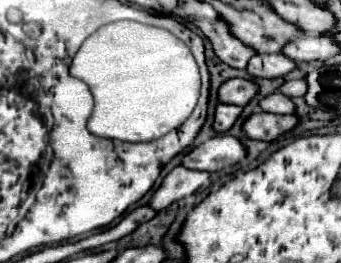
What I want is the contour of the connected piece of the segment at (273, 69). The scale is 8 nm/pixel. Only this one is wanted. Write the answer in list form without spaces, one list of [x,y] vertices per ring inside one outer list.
[[[257,54],[247,64],[247,74],[251,78],[279,78],[295,68],[295,62],[281,54]]]

